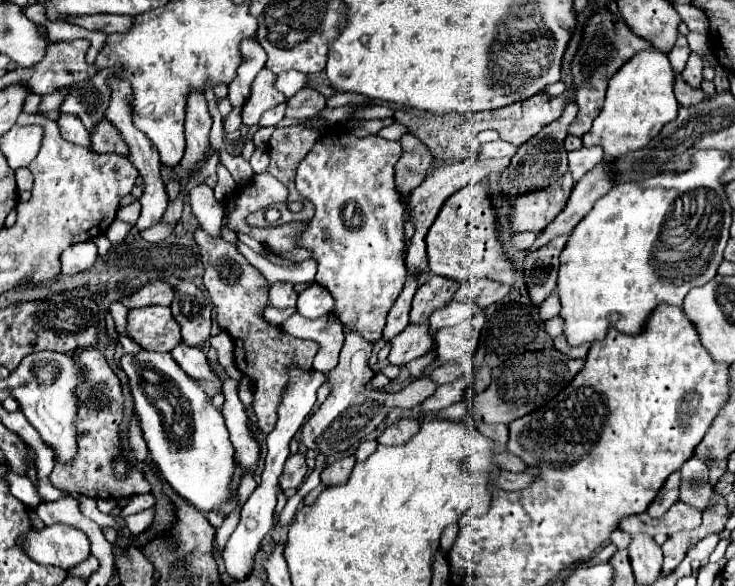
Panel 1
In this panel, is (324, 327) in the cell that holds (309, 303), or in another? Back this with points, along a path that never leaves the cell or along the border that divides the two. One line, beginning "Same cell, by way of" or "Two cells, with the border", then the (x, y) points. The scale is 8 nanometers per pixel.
Two cells, with the border (298, 312), (299, 314), (301, 314), (301, 316), (304, 316), (306, 319), (317, 319), (323, 316), (328, 316), (329, 314), (333, 313)

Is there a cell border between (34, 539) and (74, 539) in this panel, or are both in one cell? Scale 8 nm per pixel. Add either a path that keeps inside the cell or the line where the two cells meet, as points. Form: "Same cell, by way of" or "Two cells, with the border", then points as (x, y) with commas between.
Same cell, by way of (54, 532)

